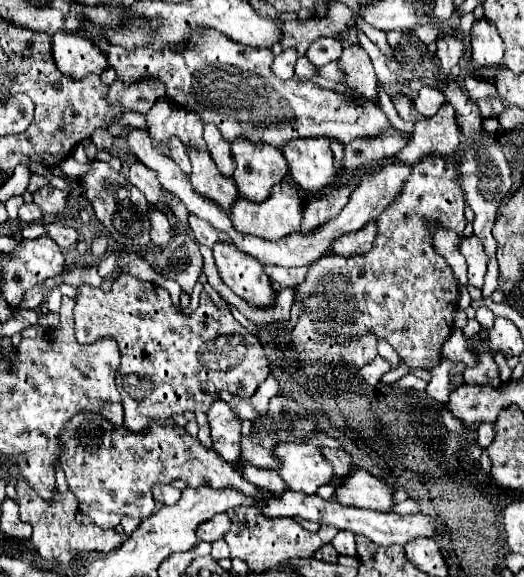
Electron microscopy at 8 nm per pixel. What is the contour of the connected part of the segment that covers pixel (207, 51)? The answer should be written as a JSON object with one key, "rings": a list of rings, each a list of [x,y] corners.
{"rings":[[[84,16],[84,32],[96,42],[98,48],[104,48],[108,66],[116,70],[124,84],[134,84],[148,78],[164,82],[166,96],[172,100],[172,104],[180,104],[180,108],[196,112],[206,124],[216,124],[228,142],[244,136],[254,144],[284,148],[284,144],[290,140],[312,138],[314,134],[336,140],[342,146],[358,138],[374,140],[386,134],[400,136],[404,142],[410,140],[410,136],[396,130],[384,112],[370,102],[356,108],[356,104],[346,102],[344,96],[338,96],[336,92],[320,88],[312,82],[284,82],[270,70],[274,58],[272,50],[244,48],[244,44],[236,44],[220,36],[220,32],[196,32],[196,36],[192,36],[192,44],[188,44],[184,52],[170,48],[154,50],[148,46],[126,50],[108,42],[106,26],[102,28],[92,24],[88,16]]]}

